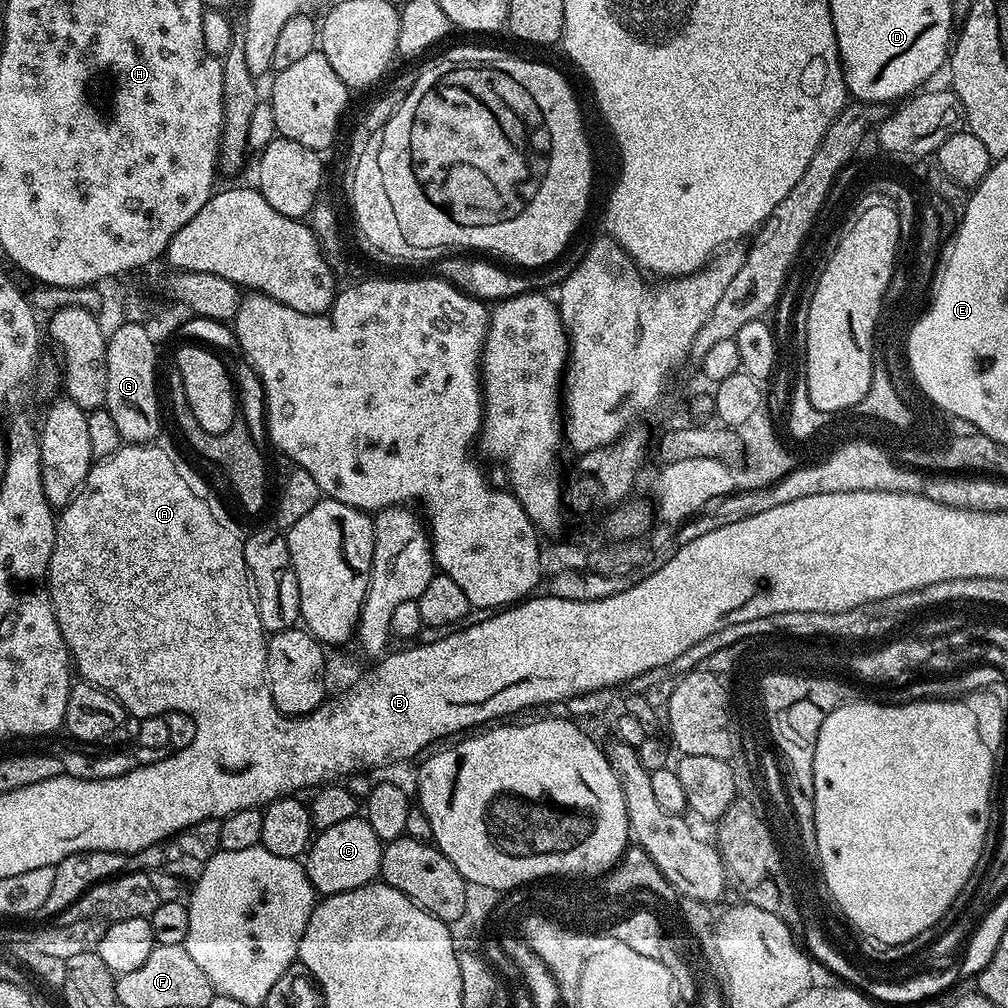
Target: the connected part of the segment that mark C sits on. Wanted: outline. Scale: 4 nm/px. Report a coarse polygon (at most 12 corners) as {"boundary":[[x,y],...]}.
{"boundary":[[357,814],[319,829],[303,865],[333,896],[379,877],[382,841]]}

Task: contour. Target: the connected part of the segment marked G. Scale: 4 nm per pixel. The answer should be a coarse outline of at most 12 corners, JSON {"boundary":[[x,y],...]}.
{"boundary":[[144,324],[107,337],[104,407],[121,441],[160,432],[156,350]]}

